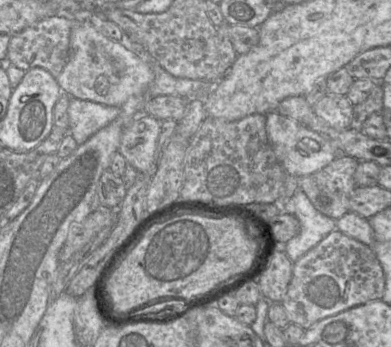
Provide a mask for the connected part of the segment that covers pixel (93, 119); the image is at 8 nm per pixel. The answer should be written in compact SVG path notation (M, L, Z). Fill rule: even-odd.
M71 97L68 106L68 133L78 145L81 145L100 129L110 124L119 112L116 106Z

